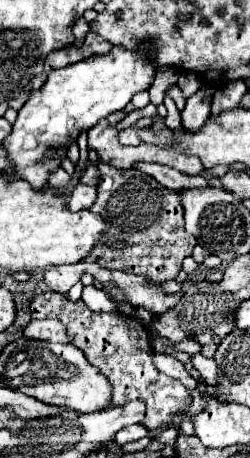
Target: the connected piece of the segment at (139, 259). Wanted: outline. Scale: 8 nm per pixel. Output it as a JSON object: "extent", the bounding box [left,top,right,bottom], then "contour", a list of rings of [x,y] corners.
{"extent":[83,162,195,284],"contour":[[[103,162],[97,166],[101,172],[101,182],[97,186],[99,196],[89,210],[103,218],[107,226],[103,236],[119,240],[121,246],[111,248],[101,242],[89,252],[87,258],[83,258],[83,262],[97,262],[109,270],[133,272],[153,284],[173,280],[181,272],[183,258],[191,256],[195,246],[195,238],[191,238],[191,234],[187,234],[183,228],[185,222],[179,192],[161,186],[153,176],[135,168],[117,170]]]}

